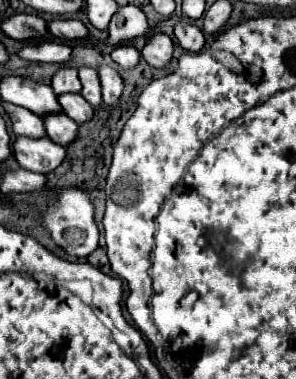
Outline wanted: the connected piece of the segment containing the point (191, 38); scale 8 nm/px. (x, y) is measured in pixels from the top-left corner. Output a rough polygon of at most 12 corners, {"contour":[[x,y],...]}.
{"contour":[[178,22],[174,36],[180,46],[190,52],[200,52],[204,34],[194,24]]}

